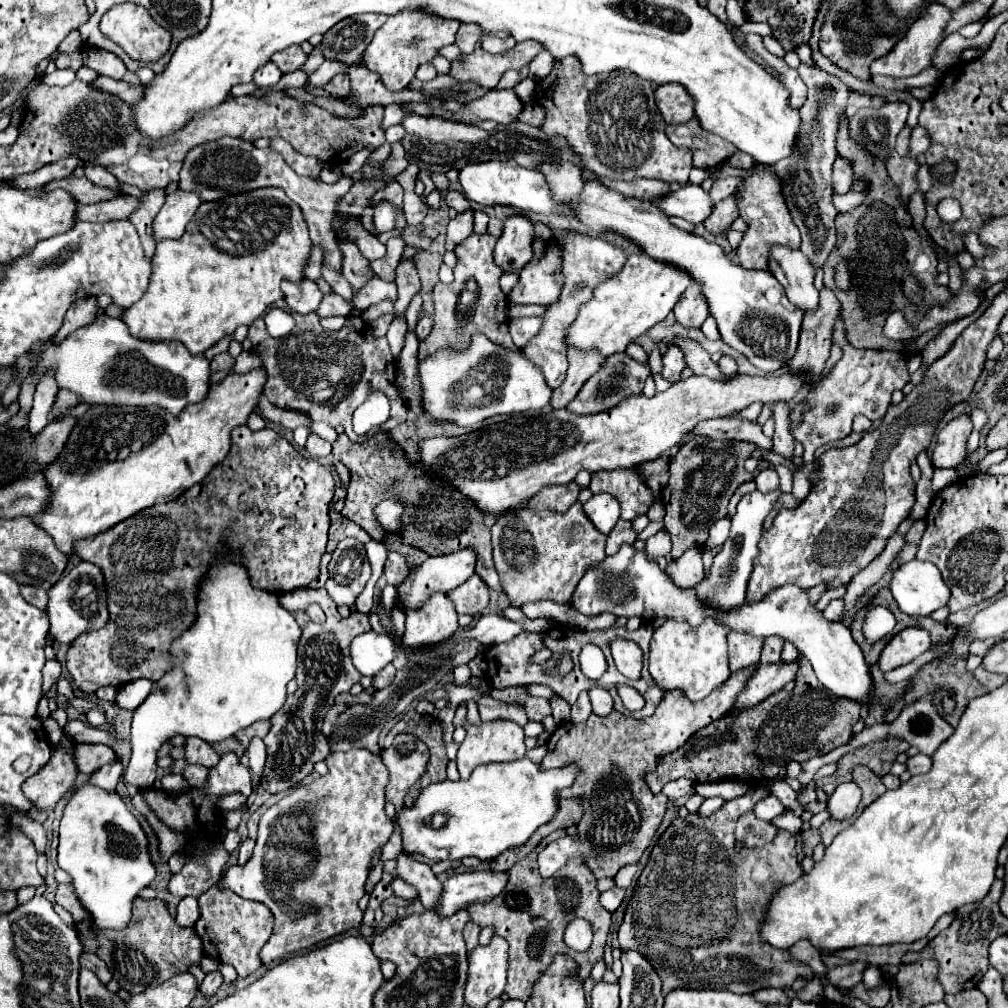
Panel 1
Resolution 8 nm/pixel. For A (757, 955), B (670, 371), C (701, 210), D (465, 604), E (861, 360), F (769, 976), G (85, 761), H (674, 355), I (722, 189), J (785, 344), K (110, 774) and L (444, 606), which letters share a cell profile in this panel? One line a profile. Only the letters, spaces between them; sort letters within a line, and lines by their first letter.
A F
B H
C
D
E
G
I
J
K
L

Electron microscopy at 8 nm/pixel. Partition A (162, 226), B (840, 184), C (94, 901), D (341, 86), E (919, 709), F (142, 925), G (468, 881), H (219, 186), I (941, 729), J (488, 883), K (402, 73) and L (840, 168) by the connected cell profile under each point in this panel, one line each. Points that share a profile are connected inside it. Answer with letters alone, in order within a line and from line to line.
A
B L
C
D
E I
F
G J
H
K

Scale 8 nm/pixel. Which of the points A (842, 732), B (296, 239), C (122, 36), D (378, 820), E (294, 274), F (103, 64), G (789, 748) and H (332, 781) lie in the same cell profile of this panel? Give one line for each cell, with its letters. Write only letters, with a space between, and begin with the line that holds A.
A G
B E
C
D H
F

